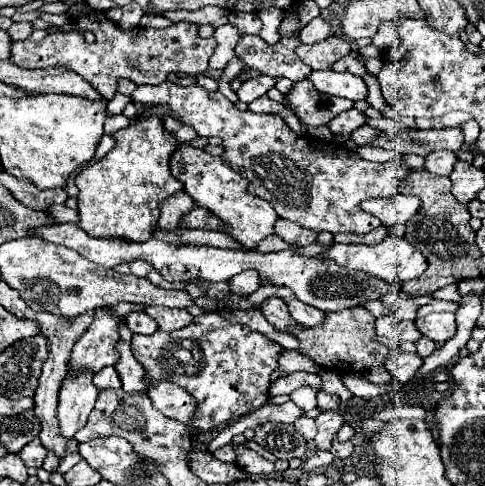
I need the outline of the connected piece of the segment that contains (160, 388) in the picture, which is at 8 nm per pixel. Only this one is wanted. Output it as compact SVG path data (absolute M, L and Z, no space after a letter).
M155 380L147 394L149 394L153 406L161 414L165 414L169 418L175 418L175 420L179 420L183 424L191 422L191 416L195 412L195 402L191 400L191 394L187 394L175 382Z

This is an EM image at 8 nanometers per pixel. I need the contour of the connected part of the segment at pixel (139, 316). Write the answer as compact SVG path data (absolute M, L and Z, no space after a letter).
M131 312L131 314L127 314L125 322L133 334L149 336L149 334L157 332L157 324L153 320L149 320L149 316L145 312Z

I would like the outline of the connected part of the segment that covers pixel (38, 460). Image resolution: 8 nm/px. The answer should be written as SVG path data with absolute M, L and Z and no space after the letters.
M35 438L27 446L23 446L17 456L25 462L27 468L41 468L41 464L43 464L43 460L47 456L47 450L39 444L39 438Z

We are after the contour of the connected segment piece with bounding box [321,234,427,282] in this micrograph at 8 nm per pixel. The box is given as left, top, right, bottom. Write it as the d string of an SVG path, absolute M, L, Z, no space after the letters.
M387 234L383 242L373 244L373 246L333 244L321 256L327 256L327 258L335 260L339 266L347 266L347 268L353 268L353 270L363 270L363 272L369 272L371 276L387 280L387 282L405 282L405 280L419 278L423 274L423 270L427 268L425 256L415 246L411 246L405 238L397 238L393 234Z

